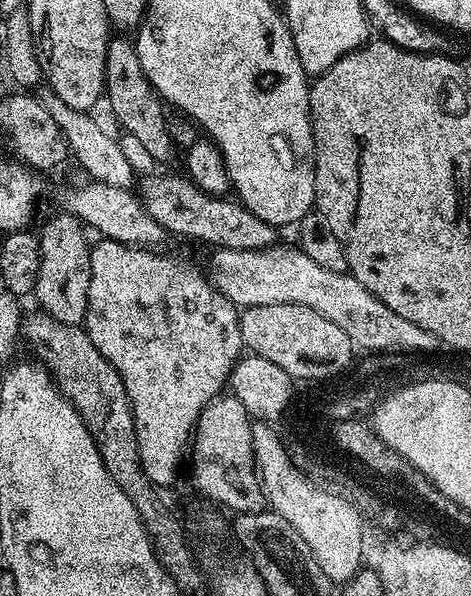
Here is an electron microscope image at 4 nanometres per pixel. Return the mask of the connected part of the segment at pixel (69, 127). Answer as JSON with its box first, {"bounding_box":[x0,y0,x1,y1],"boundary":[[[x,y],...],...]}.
{"bounding_box":[34,84,137,189],"boundary":[[[41,84],[34,89],[34,96],[37,104],[53,116],[57,126],[61,128],[63,138],[67,142],[68,153],[72,159],[89,174],[92,181],[112,185],[114,187],[125,187],[130,189],[137,180],[133,172],[133,166],[121,148],[120,144],[113,138],[109,129],[116,127],[116,113],[110,107],[106,107],[102,112],[88,112],[69,108],[55,92],[51,86]]]}

